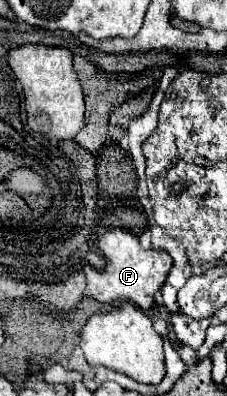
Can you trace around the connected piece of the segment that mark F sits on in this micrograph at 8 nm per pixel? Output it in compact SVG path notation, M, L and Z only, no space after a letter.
M121 228L107 230L99 238L99 248L107 258L107 266L105 266L105 270L95 270L89 264L83 266L83 272L87 276L87 296L91 296L103 304L127 300L127 302L137 304L141 310L153 308L155 294L165 284L165 278L173 266L173 258L163 250L141 248L139 240Z

